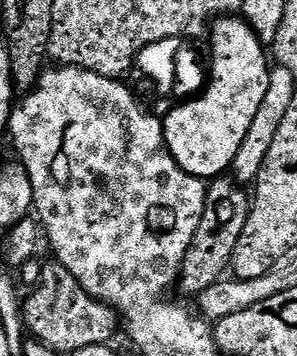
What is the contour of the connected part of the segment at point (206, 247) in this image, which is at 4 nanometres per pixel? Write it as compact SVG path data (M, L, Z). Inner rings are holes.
M216 176L207 183L204 192L204 207L200 213L200 223L194 232L194 240L184 253L178 271L179 281L185 286L201 292L205 287L217 281L229 269L234 248L238 248L238 240L242 228L248 219L250 205L249 191L244 191L234 179L229 176Z

